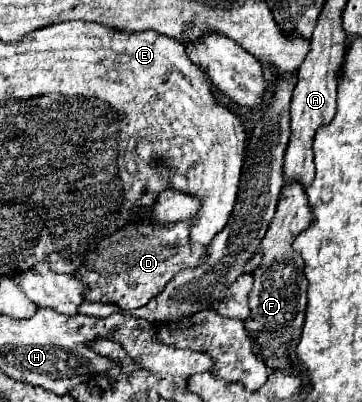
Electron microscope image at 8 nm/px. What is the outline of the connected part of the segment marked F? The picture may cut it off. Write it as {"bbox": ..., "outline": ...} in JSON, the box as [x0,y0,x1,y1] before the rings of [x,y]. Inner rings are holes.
{"bbox":[244,184,312,360],"outline":[[[288,184],[282,190],[274,220],[262,240],[262,262],[252,272],[254,286],[250,290],[250,316],[244,320],[244,328],[254,334],[254,344],[260,348],[256,354],[266,360],[278,352],[286,342],[296,342],[300,328],[304,324],[306,310],[306,278],[304,264],[298,252],[292,250],[292,240],[298,236],[312,220],[312,212],[306,200],[306,192],[300,184]]]}

